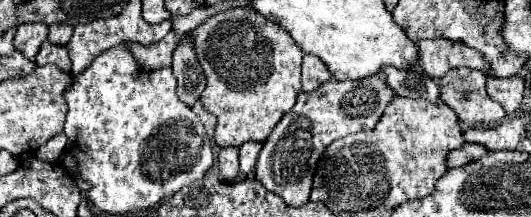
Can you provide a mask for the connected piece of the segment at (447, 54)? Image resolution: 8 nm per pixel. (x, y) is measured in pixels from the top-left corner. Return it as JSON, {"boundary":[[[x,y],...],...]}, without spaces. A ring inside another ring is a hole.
{"boundary":[[[426,39],[418,43],[418,49],[418,62],[432,78],[440,79],[446,71],[454,67],[467,67],[484,73],[488,70],[486,60],[479,51],[464,45],[456,45],[454,41]]]}

